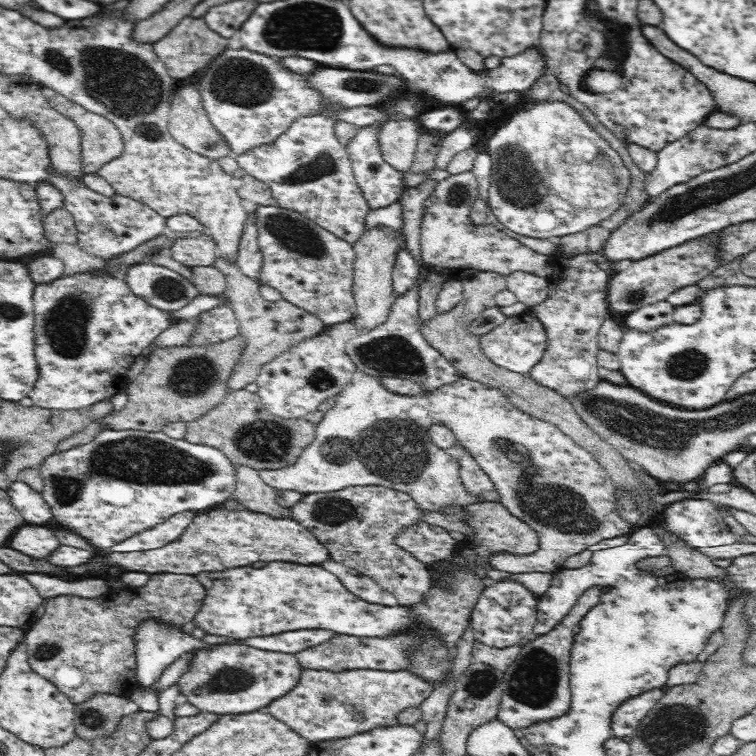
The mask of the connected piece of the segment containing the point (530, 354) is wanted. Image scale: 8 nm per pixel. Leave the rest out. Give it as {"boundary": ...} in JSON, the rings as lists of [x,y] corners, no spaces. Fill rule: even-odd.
{"boundary":[[[524,312],[522,318],[516,315],[507,317],[504,324],[486,332],[480,337],[480,344],[486,358],[494,364],[527,376],[529,370],[543,357],[547,347],[547,333],[536,315],[530,316],[530,312]]]}

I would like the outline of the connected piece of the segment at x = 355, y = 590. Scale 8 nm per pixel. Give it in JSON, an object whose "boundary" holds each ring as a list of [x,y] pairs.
{"boundary":[[[331,559],[320,566],[338,576],[346,589],[361,600],[383,606],[399,605],[397,599],[388,590],[381,589],[374,579],[357,573],[356,570],[345,566],[344,563],[338,563]]]}

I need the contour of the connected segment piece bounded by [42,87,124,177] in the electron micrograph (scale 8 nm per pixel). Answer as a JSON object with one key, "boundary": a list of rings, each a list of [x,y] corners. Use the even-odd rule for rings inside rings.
{"boundary":[[[43,87],[42,94],[46,96],[54,110],[64,114],[66,118],[72,118],[72,121],[76,122],[77,129],[80,129],[81,164],[84,165],[84,174],[88,177],[96,175],[100,168],[106,166],[110,161],[114,161],[123,153],[124,141],[120,130],[106,116],[90,112],[80,104],[56,93],[56,90]]]}

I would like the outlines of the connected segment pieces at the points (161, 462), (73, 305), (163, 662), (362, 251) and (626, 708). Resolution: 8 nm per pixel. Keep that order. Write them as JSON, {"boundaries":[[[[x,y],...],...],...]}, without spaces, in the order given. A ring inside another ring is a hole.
{"boundaries":[[[[101,430],[90,442],[73,447],[70,450],[52,453],[40,464],[41,477],[44,481],[42,491],[39,492],[42,498],[51,508],[53,519],[66,527],[66,530],[74,531],[83,537],[94,547],[101,550],[110,550],[112,546],[119,544],[128,538],[140,534],[142,531],[150,530],[160,523],[166,522],[171,516],[181,512],[206,512],[209,509],[220,507],[223,502],[230,499],[236,484],[236,465],[216,447],[204,443],[191,443],[184,439],[170,438],[163,431],[146,432],[139,430]]],[[[97,267],[35,284],[33,303],[34,353],[39,378],[29,397],[34,405],[50,410],[80,410],[121,392],[124,382],[128,380],[126,372],[134,360],[174,323],[170,312],[160,310],[136,296],[125,279],[118,278],[112,272],[100,272]]],[[[153,620],[140,624],[134,637],[136,637],[136,678],[140,686],[146,689],[154,686],[162,678],[164,671],[184,652],[196,649],[208,649],[208,646],[211,646],[211,643],[207,639],[196,640],[192,635],[183,633],[181,628],[172,628]]],[[[386,228],[386,232],[369,229],[358,242],[353,243],[354,255],[354,282],[353,297],[356,301],[356,312],[350,321],[358,333],[369,332],[384,324],[389,317],[392,305],[399,297],[394,291],[392,271],[395,265],[395,256],[402,246],[402,236]]],[[[664,685],[660,688],[649,690],[619,706],[616,714],[612,716],[612,736],[620,739],[624,736],[633,736],[642,719],[646,718],[653,706],[656,706],[660,698],[664,698],[664,694],[670,688],[670,685]]]]}

